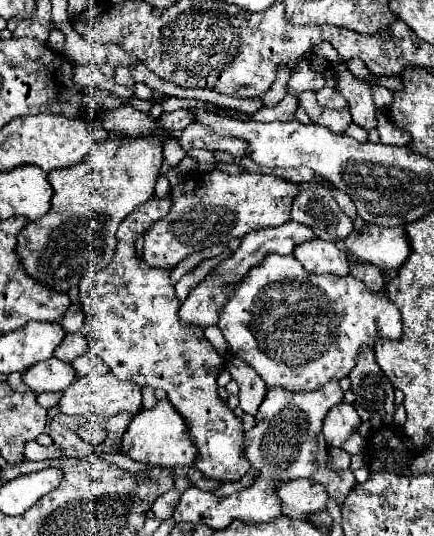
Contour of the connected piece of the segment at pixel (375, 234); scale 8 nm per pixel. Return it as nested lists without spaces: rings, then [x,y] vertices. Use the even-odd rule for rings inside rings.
[[[363,226],[355,230],[345,244],[359,260],[375,264],[377,268],[401,268],[411,254],[411,244],[403,226]]]

